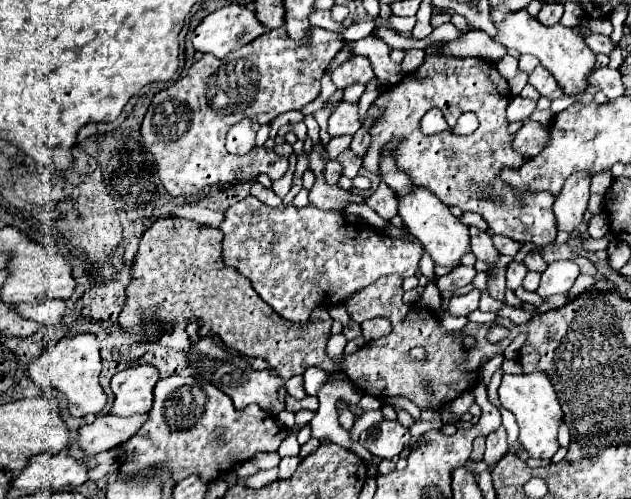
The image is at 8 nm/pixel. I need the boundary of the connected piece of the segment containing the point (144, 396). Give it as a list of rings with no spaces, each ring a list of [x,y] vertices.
[[[153,365],[129,367],[115,373],[111,379],[111,391],[115,395],[111,415],[131,417],[149,413],[153,401],[153,387],[159,379],[159,371]]]

